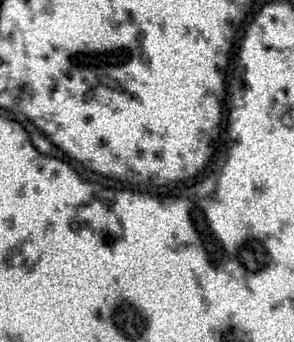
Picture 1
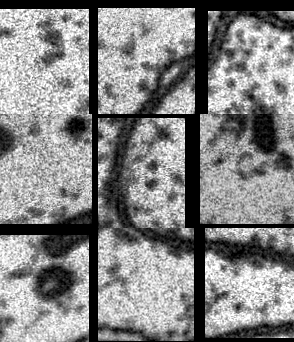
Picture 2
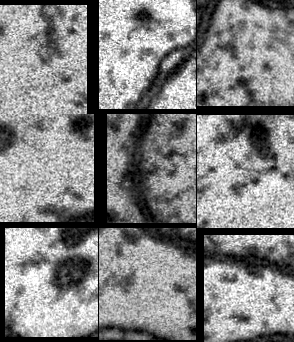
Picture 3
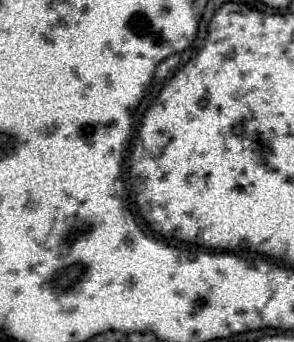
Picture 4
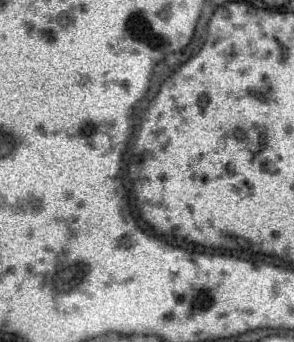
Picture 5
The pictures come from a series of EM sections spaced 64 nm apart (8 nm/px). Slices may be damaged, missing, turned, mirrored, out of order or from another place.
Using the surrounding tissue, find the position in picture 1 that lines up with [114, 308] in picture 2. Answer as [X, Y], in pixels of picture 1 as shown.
[287, 199]

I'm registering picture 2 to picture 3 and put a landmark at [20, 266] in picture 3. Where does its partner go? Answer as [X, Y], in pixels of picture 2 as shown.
[6, 277]

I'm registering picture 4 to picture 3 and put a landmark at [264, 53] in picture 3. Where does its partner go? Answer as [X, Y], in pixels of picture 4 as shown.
[264, 62]

